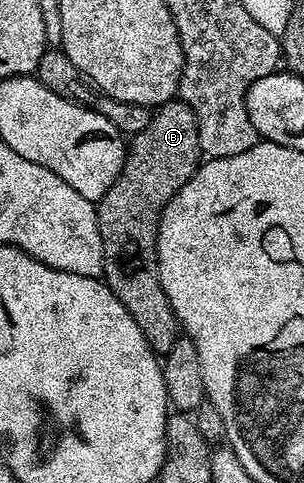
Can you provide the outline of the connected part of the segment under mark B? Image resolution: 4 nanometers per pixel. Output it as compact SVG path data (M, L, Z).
M179 98L167 100L165 104L159 105L153 111L150 126L146 126L146 130L131 137L118 178L96 204L98 230L102 234L102 250L104 251L102 279L108 289L116 295L118 302L126 306L134 322L138 322L138 330L142 330L146 342L157 354L168 352L170 346L174 346L174 342L178 339L176 315L162 290L160 270L156 267L156 239L160 229L160 219L170 198L195 174L201 163L198 122L194 110L185 100Z

